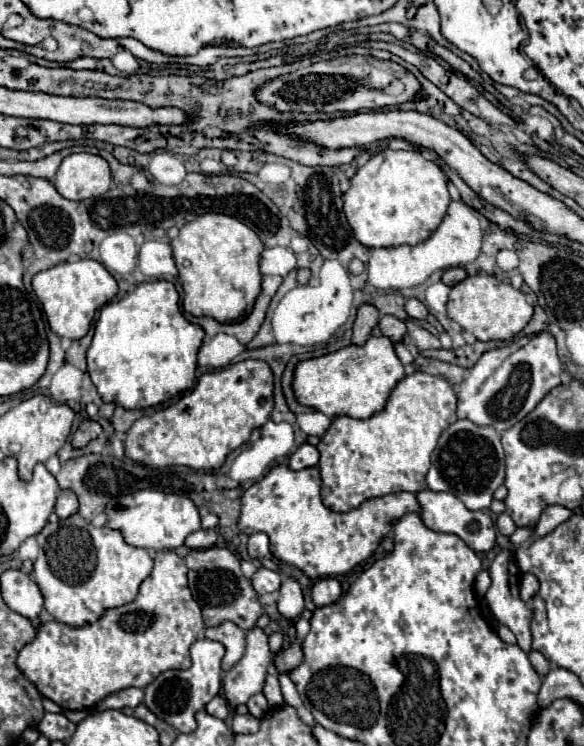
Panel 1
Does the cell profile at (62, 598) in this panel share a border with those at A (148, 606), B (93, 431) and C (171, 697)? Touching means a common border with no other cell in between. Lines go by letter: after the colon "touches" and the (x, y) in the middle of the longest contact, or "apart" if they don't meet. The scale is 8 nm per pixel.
A: touches (110, 608)
B: apart
C: apart

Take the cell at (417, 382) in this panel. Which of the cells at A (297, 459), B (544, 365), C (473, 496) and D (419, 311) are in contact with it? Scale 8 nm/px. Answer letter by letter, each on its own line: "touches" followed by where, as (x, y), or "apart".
A: touches (319, 456)
B: touches (456, 403)
C: touches (432, 452)
D: apart

